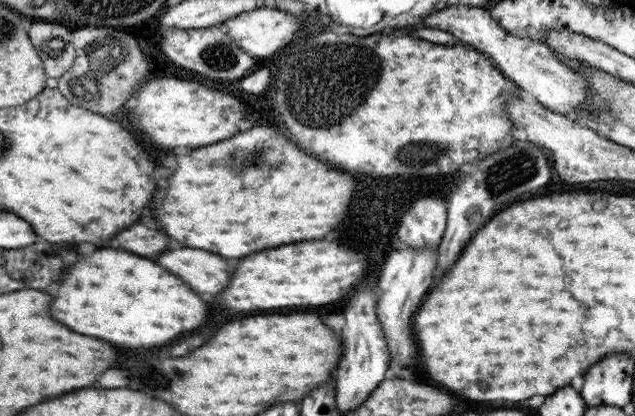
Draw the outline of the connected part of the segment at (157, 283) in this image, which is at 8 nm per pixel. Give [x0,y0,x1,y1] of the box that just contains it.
[52,248,208,348]

